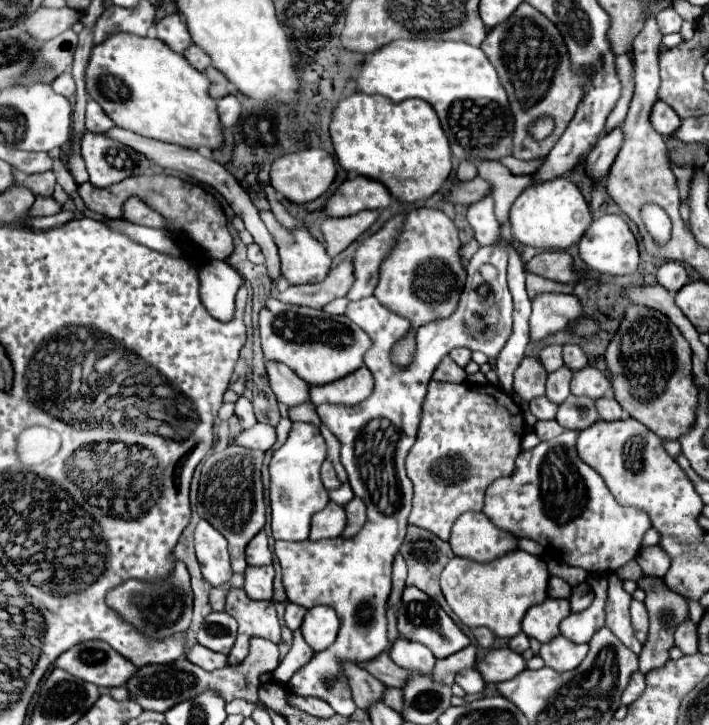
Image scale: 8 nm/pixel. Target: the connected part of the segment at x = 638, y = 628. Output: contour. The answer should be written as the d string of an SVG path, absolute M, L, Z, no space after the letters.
M632 601L630 615L632 615L632 627L634 627L636 637L640 637L640 643L646 643L646 639L648 639L648 613L646 613L644 603Z

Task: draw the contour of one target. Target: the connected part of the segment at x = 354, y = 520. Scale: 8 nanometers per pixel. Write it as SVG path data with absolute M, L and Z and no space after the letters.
M354 497L344 509L346 509L346 515L348 515L348 525L346 525L344 533L342 533L342 537L352 537L366 523L366 505L364 505L364 501L360 497Z

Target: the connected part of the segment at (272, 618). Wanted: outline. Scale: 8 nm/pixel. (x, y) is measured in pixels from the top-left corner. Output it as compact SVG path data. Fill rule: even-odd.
M230 589L226 595L226 611L238 621L238 639L228 655L230 665L240 663L248 655L248 641L254 635L272 643L282 641L282 625L272 601L254 601L244 589Z

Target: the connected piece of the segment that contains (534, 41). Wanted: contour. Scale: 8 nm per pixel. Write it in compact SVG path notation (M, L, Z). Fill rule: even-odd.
M524 1L520 9L512 13L510 21L504 21L504 25L498 25L492 29L492 33L488 33L482 43L482 51L496 67L516 117L514 157L536 159L548 155L572 121L582 97L582 79L570 71L568 51L564 49L564 41L558 29L540 11L532 9ZM542 117L554 119L556 127L544 141L534 141L528 133L528 127Z

